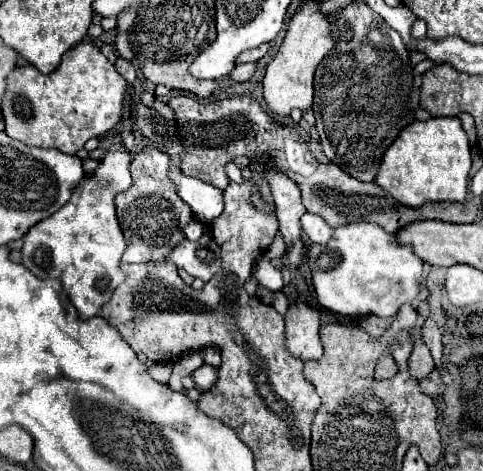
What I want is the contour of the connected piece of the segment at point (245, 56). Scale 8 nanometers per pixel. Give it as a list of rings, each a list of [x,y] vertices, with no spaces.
[[[261,44],[259,48],[255,48],[255,50],[247,50],[247,52],[243,52],[241,56],[237,56],[237,64],[245,64],[245,62],[259,62],[267,52],[269,52],[269,44]]]

